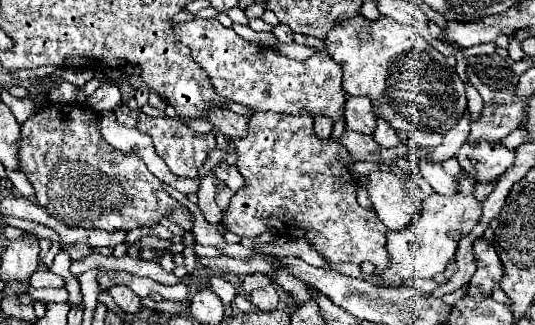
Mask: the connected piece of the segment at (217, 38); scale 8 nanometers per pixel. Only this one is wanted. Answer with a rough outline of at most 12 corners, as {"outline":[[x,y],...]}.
{"outline":[[216,18],[174,26],[218,96],[344,120],[342,68],[250,44]]}

